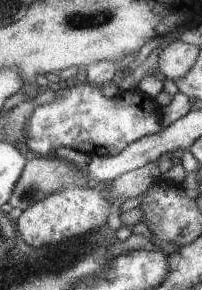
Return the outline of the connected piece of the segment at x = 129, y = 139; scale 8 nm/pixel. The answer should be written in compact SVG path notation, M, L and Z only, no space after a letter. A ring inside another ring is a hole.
M81 83L73 88L59 89L58 100L34 109L27 126L26 144L44 156L55 156L59 146L73 148L90 157L119 155L130 143L158 134L163 128L163 108L141 90L120 90L113 98L102 95L101 88Z

